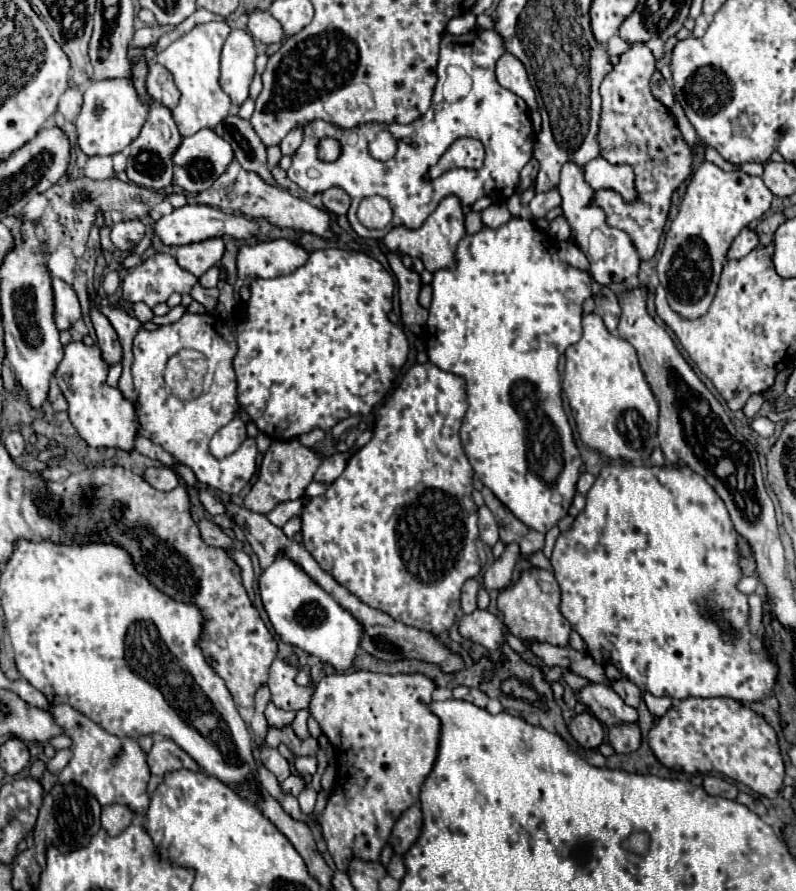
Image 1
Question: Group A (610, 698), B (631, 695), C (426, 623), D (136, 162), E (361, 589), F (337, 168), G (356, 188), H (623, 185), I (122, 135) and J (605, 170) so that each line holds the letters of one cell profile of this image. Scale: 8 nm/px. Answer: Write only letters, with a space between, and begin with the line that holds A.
A
B
C E
D
F G
H J
I

